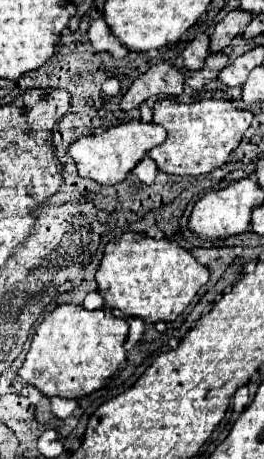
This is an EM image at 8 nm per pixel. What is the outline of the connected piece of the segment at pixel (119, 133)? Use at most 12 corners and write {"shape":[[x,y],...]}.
{"shape":[[127,121],[69,147],[79,175],[115,185],[165,141]]}

